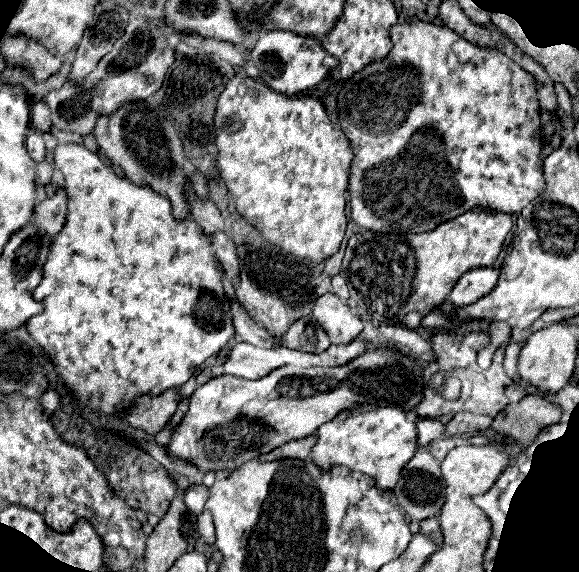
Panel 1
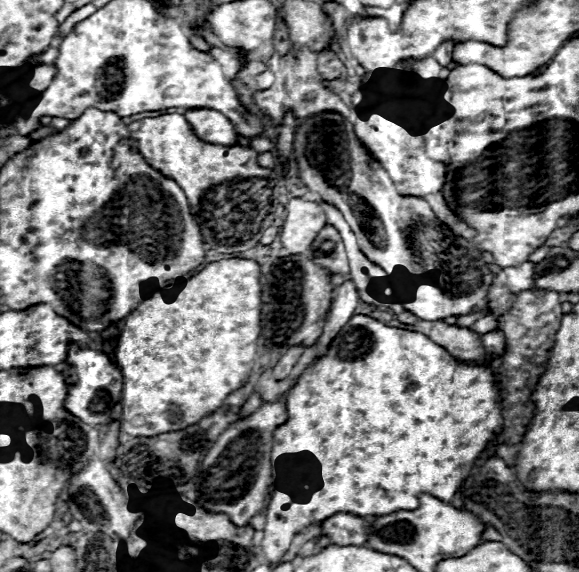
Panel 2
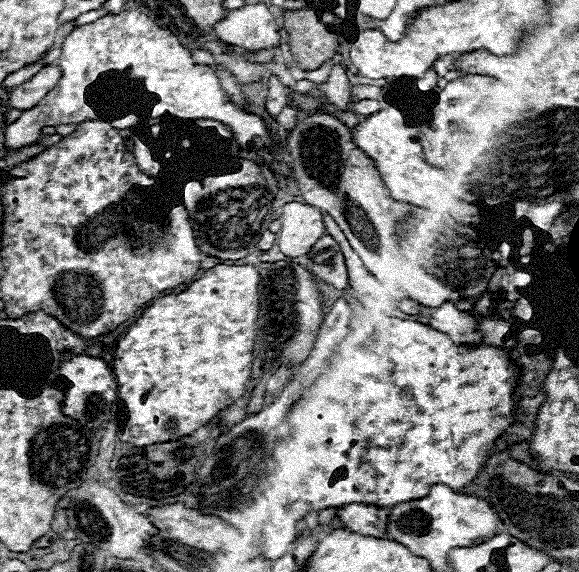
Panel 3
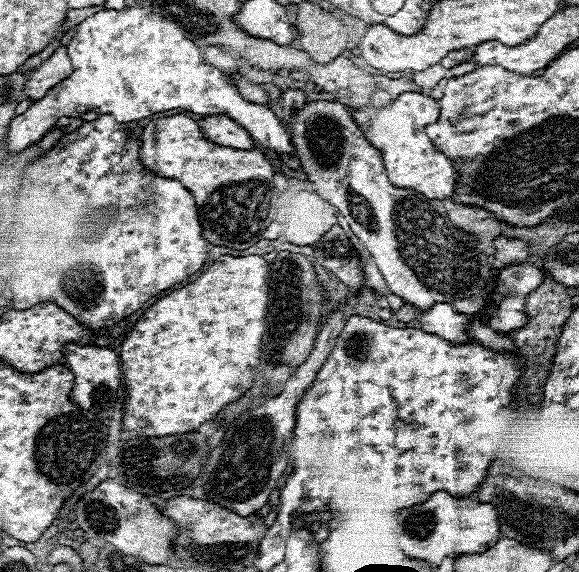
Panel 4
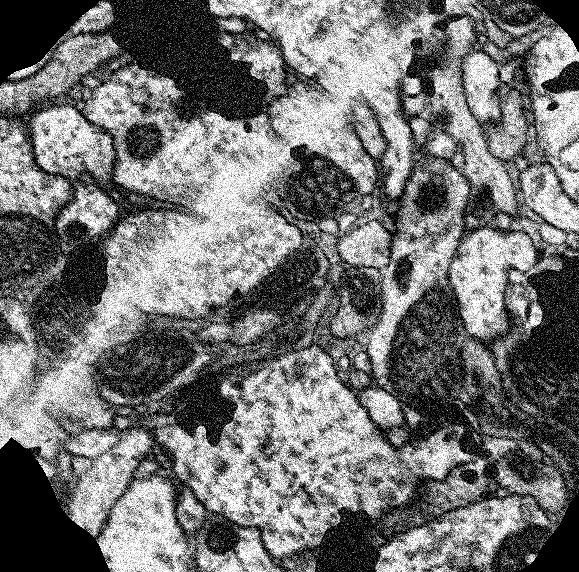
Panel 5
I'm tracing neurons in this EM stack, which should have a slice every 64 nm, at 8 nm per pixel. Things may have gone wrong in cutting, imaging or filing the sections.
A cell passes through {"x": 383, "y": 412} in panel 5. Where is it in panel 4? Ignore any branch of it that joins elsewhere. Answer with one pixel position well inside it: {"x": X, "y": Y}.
{"x": 441, "y": 319}

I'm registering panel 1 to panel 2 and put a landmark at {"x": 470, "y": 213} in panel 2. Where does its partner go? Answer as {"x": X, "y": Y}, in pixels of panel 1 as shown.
{"x": 272, "y": 480}

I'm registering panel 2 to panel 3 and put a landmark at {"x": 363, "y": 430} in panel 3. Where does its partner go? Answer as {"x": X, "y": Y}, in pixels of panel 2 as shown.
{"x": 358, "y": 438}

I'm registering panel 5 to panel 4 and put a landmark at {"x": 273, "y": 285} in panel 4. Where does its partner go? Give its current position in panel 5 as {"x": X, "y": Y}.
{"x": 287, "y": 264}

